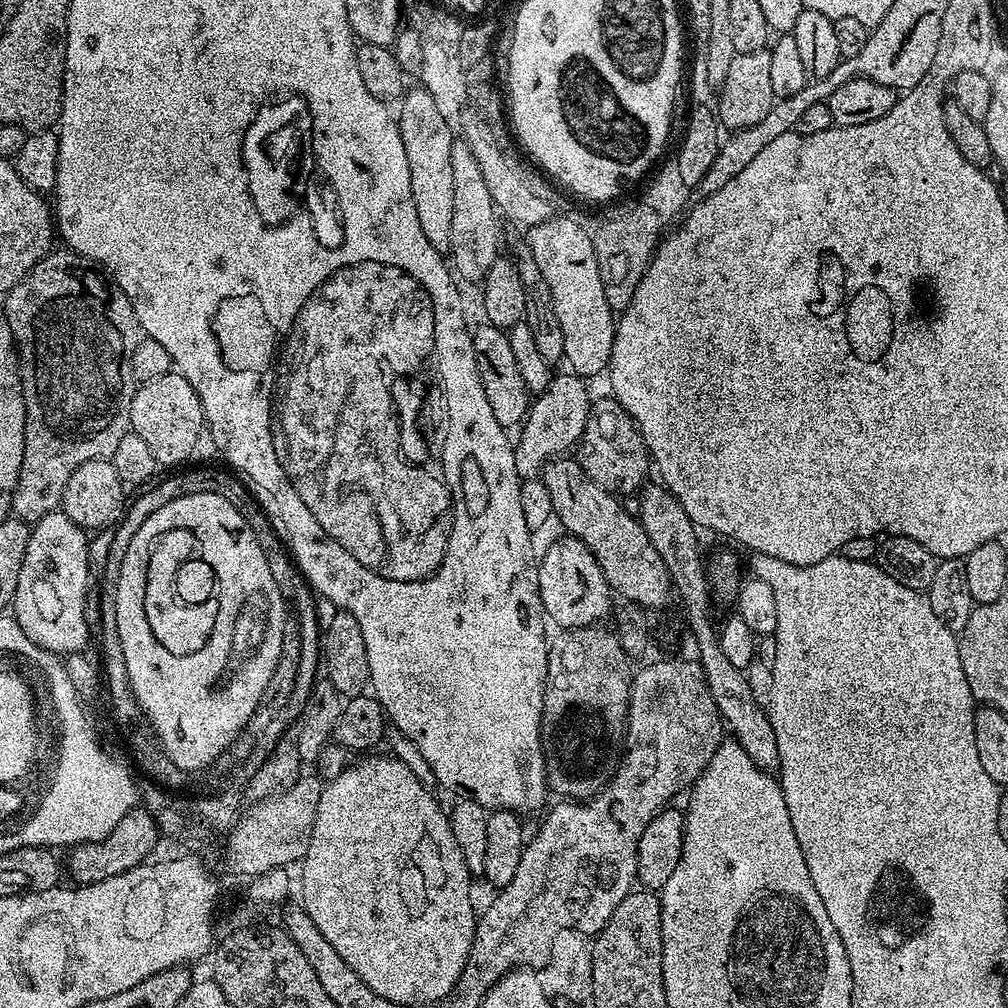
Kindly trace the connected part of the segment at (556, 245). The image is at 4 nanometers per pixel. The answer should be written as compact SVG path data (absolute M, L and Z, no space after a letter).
M556 214L552 219L527 229L526 236L526 247L530 254L534 254L534 262L538 262L538 270L542 270L546 286L550 286L550 298L554 298L558 326L562 326L562 346L566 364L569 364L572 367L569 369L581 378L596 376L599 372L601 375L612 357L617 321L614 319L612 307L606 302L606 290L602 290L602 274L598 274L598 258L590 232L587 232L578 221L567 220L566 217Z

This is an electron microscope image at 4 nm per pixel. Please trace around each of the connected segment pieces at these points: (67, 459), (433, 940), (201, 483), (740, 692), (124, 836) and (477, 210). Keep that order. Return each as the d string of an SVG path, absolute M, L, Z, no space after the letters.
M53 250L42 257L26 278L3 297L2 315L10 326L18 353L20 385L26 406L22 470L10 512L30 526L61 507L66 482L70 482L70 474L74 474L82 462L109 459L130 430L133 389L128 388L128 376L132 355L142 339L130 298L126 298L107 271L96 266L84 268L85 261L75 252L63 251Z
M368 754L357 762L349 763L348 767L342 770L342 774L338 774L335 778L329 779L325 783L322 790L322 798L318 798L318 812L314 814L314 830L310 834L310 846L306 850L303 860L299 861L300 868L300 897L299 903L306 910L306 914L310 914L310 918L314 918L314 926L318 926L318 930L322 930L322 934L326 937L326 942L330 942L330 946L334 946L334 950L338 950L340 957L347 962L350 970L354 970L354 974L358 974L358 978L362 978L362 982L366 982L366 986L370 986L370 990L374 990L374 994L382 994L382 998L386 998L390 1002L398 1002L401 1006L408 1004L424 1004L430 1006L436 1000L442 1000L446 996L452 995L452 989L456 987L458 978L462 974L462 970L466 966L466 958L470 954L470 946L474 938L474 930L476 929L477 909L472 909L472 880L473 877L468 871L468 863L462 854L462 849L458 847L458 841L454 838L454 830L450 830L450 822L448 821L449 813L440 809L440 804L433 792L426 790L426 786L422 786L422 782L418 782L418 778L414 778L414 774L406 766L406 762L398 762L391 754L383 754L384 756L372 756L376 754Z
M214 468L184 470L186 469L175 471L178 473L160 481L156 486L151 485L147 487L144 490L146 492L142 493L133 503L131 501L125 507L124 515L121 516L113 529L113 538L110 544L124 544L124 551L127 552L134 534L138 532L139 527L142 526L142 523L146 522L146 518L150 514L154 514L156 510L160 510L162 506L166 506L167 502L185 497L186 494L214 493L218 494L219 497L226 498L228 504L235 506L237 511L242 513L245 525L251 529L268 528L273 525L271 517L269 515L266 516L263 510L252 502L247 490L240 484L242 482L239 480L239 477L231 471L228 471L228 473Z
M719 652L708 656L696 656L698 663L704 670L704 680L714 704L718 707L721 720L729 733L739 742L746 754L753 759L754 764L764 771L779 769L778 746L773 726L768 720L763 707L758 706L754 699L754 692L749 680L744 676L743 669L736 668L727 660L726 654Z
M137 806L130 810L130 814L126 814L126 818L122 818L122 822L118 822L118 826L106 838L75 845L69 851L72 853L68 856L68 864L66 860L67 875L69 872L76 879L73 881L80 886L120 876L126 870L145 863L151 857L148 855L156 848L156 840L158 841L158 829L154 818L150 818L143 806Z
M456 142L450 150L450 163L453 166L454 174L454 210L449 248L450 264L455 275L461 281L464 279L480 282L490 270L490 266L494 266L494 262L501 255L501 221L498 219L496 203L490 198L490 189L486 186L486 178L482 178L482 169L478 167L478 158L474 158L470 146L463 142Z

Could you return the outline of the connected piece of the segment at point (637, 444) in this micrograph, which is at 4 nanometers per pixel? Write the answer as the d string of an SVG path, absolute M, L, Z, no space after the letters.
M607 398L608 400L593 399L592 409L586 418L586 430L582 430L580 440L574 449L574 459L580 463L582 470L592 481L598 486L602 486L602 490L613 494L619 493L621 497L631 497L633 494L639 493L644 488L648 479L648 468L650 472L650 457L648 455L648 447L644 444L644 439L640 437L640 433L636 431L636 425L633 424L630 417L624 415L624 407L617 402L615 398Z

